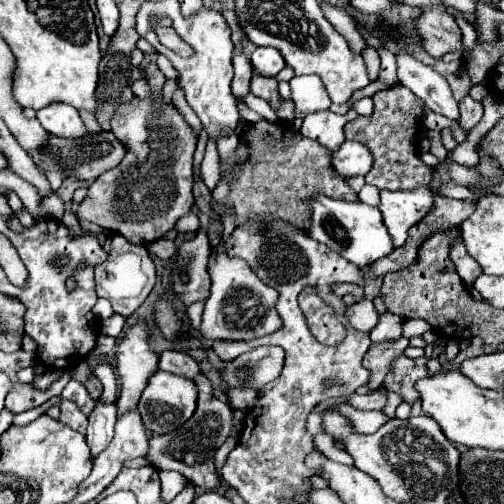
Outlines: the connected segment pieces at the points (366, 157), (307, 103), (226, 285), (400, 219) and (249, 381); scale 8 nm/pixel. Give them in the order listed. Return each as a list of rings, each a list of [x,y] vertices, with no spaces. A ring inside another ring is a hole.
[[[346,140],[334,154],[332,164],[338,174],[342,176],[366,176],[372,168],[372,154],[370,150],[354,140]]]
[[[294,76],[290,80],[292,102],[295,104],[296,115],[291,123],[293,128],[300,129],[304,116],[330,108],[328,92],[318,76]]]
[[[228,208],[220,217],[223,224],[222,238],[210,260],[212,290],[204,306],[202,324],[198,330],[200,336],[204,338],[202,350],[210,350],[214,340],[254,340],[282,328],[282,318],[278,316],[276,310],[278,292],[266,286],[262,280],[258,280],[254,270],[244,260],[232,258],[226,252],[226,239],[236,227],[234,213]]]
[[[418,186],[414,190],[382,190],[380,212],[384,224],[394,240],[394,246],[402,246],[408,238],[408,230],[418,224],[434,208],[434,192],[430,186]]]
[[[262,346],[226,362],[226,368],[220,374],[230,388],[252,386],[258,390],[260,386],[276,380],[282,368],[284,350],[278,346]]]

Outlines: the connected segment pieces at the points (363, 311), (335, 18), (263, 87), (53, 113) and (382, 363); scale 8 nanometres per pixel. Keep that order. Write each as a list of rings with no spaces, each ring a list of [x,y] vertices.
[[[366,298],[358,304],[352,304],[350,310],[346,310],[346,318],[348,318],[350,326],[354,326],[356,330],[360,330],[364,334],[370,334],[372,328],[378,324],[378,314],[376,314],[374,302],[366,300]]]
[[[320,2],[320,8],[322,8],[322,12],[326,14],[326,18],[330,20],[330,24],[334,24],[336,32],[340,32],[340,34],[342,34],[342,36],[348,40],[350,48],[352,48],[354,52],[362,54],[362,52],[364,52],[364,48],[366,48],[366,42],[364,42],[364,38],[360,36],[360,32],[356,30],[354,20],[352,20],[352,18],[350,18],[350,16],[348,16],[344,10],[332,8],[330,4]]]
[[[252,76],[250,82],[250,92],[258,98],[264,98],[266,102],[270,102],[270,106],[276,110],[280,106],[280,94],[278,94],[278,82],[276,78],[266,78],[266,76]]]
[[[50,104],[38,112],[40,124],[54,136],[60,138],[82,138],[86,134],[86,126],[78,114],[68,104]]]
[[[408,338],[384,344],[372,344],[368,354],[364,356],[364,368],[368,368],[370,372],[390,372],[390,364],[398,354],[402,354],[408,348],[408,344],[410,344]]]

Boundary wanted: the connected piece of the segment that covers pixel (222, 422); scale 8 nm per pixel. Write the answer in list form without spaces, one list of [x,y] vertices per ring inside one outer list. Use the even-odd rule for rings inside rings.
[[[204,374],[196,378],[196,386],[198,386],[200,398],[198,398],[198,408],[196,408],[194,416],[186,424],[182,424],[180,430],[176,430],[176,432],[164,434],[164,436],[154,436],[150,440],[148,462],[158,466],[160,470],[182,472],[186,478],[190,478],[192,484],[210,492],[220,486],[220,476],[214,466],[214,454],[224,444],[224,440],[230,436],[232,410],[226,402],[218,402],[212,396],[212,384]]]

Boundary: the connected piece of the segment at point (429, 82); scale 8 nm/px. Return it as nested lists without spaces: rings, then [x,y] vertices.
[[[406,52],[396,56],[396,62],[398,62],[398,78],[402,86],[410,88],[436,114],[442,114],[458,122],[458,116],[460,116],[458,102],[454,100],[448,82],[438,72],[414,60]]]

